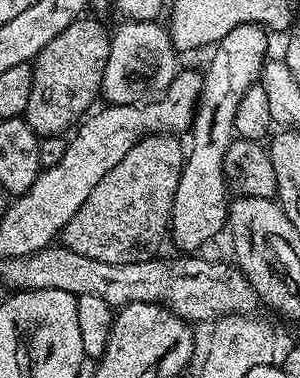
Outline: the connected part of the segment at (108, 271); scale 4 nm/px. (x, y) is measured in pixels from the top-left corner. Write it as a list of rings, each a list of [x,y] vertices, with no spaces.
[[[51,245],[30,254],[30,263],[26,263],[26,291],[60,289],[76,297],[95,295],[104,297],[104,301],[115,309],[129,303],[161,303],[187,321],[214,321],[231,313],[250,311],[256,296],[241,270],[230,268],[226,263],[194,258],[198,257],[187,258],[190,259],[187,263],[165,263],[162,257],[139,263],[109,263],[84,257],[84,253],[68,250],[64,245]]]

